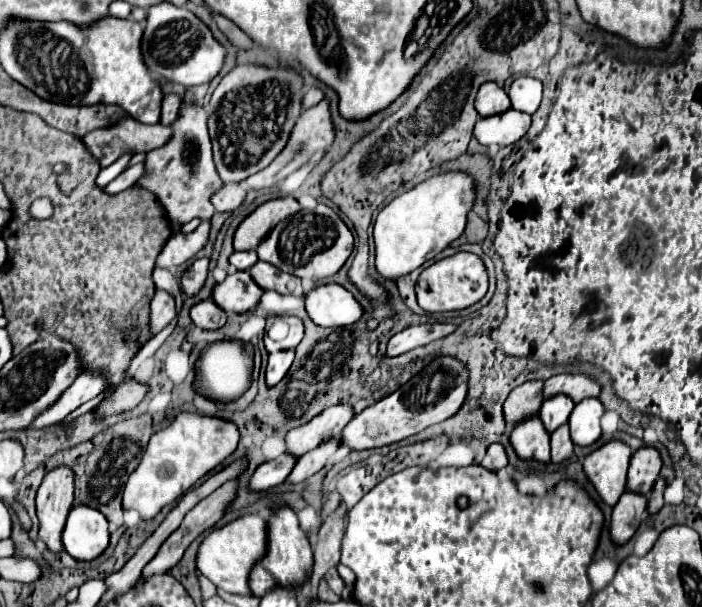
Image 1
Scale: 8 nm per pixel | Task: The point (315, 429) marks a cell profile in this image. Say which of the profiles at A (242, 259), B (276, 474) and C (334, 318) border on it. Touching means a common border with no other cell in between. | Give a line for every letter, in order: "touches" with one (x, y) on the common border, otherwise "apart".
A: apart
B: touches (292, 454)
C: apart

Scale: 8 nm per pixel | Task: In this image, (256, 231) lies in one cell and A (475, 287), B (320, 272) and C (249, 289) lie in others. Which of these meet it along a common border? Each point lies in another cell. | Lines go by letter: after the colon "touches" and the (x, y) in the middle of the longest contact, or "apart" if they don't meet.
A: apart
B: touches (275, 225)
C: apart

